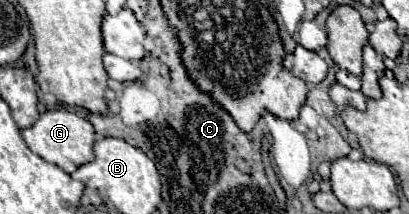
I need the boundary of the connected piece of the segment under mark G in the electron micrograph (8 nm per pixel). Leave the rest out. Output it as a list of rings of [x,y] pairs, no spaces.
[[[54,109],[54,111],[42,113],[40,119],[32,127],[22,131],[22,137],[24,137],[26,145],[36,155],[46,159],[48,163],[58,165],[66,173],[74,173],[80,165],[90,163],[94,159],[92,145],[94,145],[96,133],[94,133],[92,123],[88,119],[84,119],[84,117],[68,111],[68,109]]]

